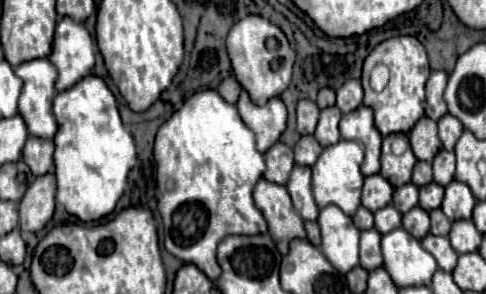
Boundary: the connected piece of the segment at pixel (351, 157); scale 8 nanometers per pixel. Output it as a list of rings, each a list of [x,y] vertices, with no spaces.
[[[341,140],[333,146],[327,146],[317,162],[313,164],[313,196],[319,208],[329,204],[339,206],[347,216],[353,216],[361,206],[361,186],[365,176],[361,174],[361,164],[365,160],[365,150],[351,140]]]

